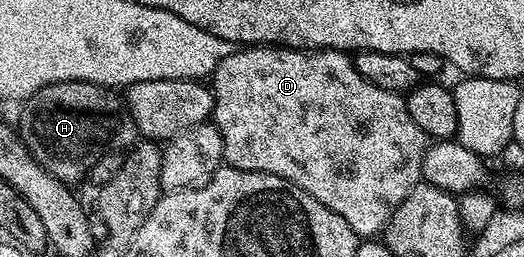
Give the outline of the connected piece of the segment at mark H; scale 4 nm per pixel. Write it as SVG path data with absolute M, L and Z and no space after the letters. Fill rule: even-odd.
M60 81L43 87L24 102L19 132L25 149L55 179L66 185L84 182L89 169L109 150L125 151L139 134L122 94L107 85Z

